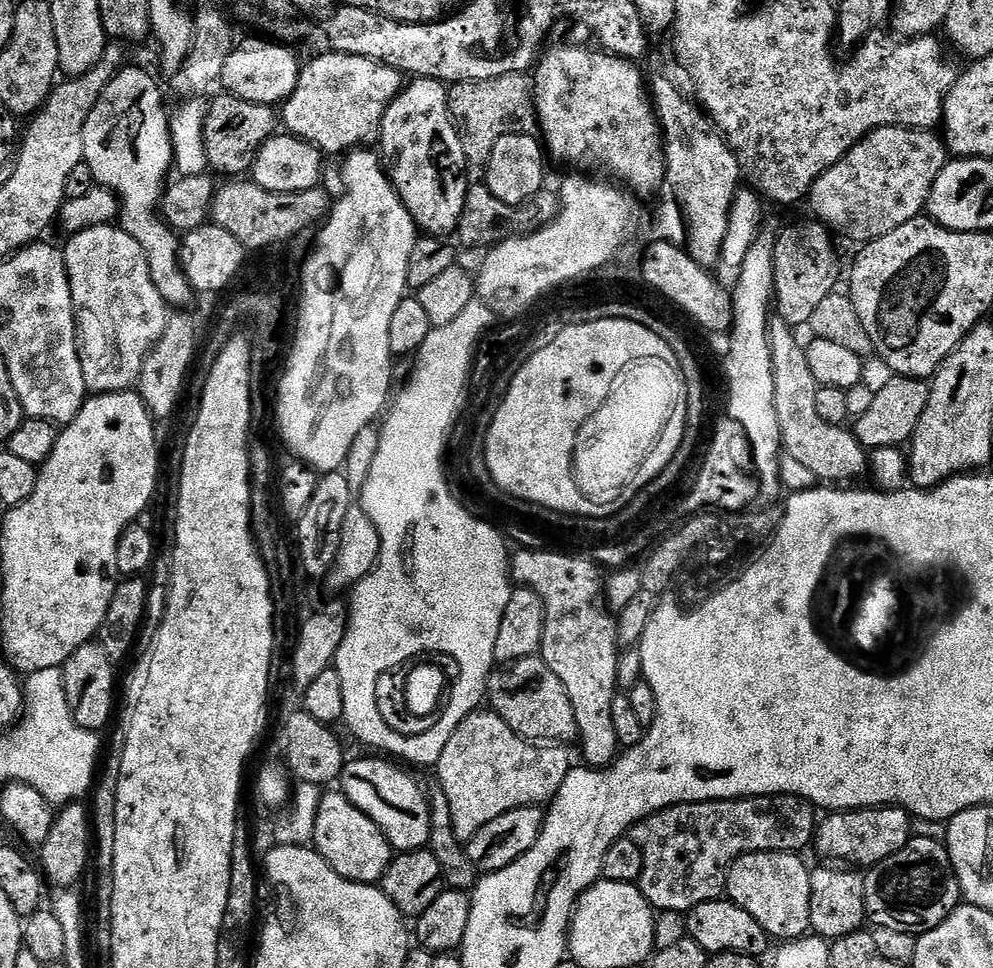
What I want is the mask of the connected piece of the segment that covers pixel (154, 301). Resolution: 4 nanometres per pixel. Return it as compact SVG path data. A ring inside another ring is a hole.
M115 223L94 226L90 230L82 230L71 237L68 245L63 245L64 265L68 271L68 281L72 291L72 307L76 309L76 343L80 346L80 361L82 362L82 378L86 378L86 386L89 393L123 392L131 389L140 379L140 371L144 365L144 359L162 338L162 334L168 325L170 315L169 305L164 303L162 294L158 294L158 286L154 286L154 278L150 278L150 266L146 262L146 254L142 254L142 246L130 238L130 234Z

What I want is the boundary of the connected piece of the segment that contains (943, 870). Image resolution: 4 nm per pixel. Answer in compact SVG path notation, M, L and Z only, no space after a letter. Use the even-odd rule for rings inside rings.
M912 836L902 850L873 864L863 877L867 919L877 928L901 931L917 938L923 932L934 930L934 926L941 924L962 900L960 883L952 869L948 849L939 840Z

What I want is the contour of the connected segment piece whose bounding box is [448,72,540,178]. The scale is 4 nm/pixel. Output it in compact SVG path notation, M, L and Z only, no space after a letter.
M515 72L486 82L453 84L448 89L448 101L450 115L460 129L466 162L473 177L483 177L490 162L490 150L494 150L498 138L506 138L506 134L536 136L539 133L540 119L536 113L536 93L531 75Z

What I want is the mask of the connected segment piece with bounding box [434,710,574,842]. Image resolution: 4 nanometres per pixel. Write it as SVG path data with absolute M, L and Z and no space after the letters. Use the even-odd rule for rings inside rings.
M491 710L471 712L454 730L442 758L434 766L438 781L450 804L454 834L466 842L494 818L510 810L534 808L551 802L566 774L574 766L564 746L541 746L525 740Z

